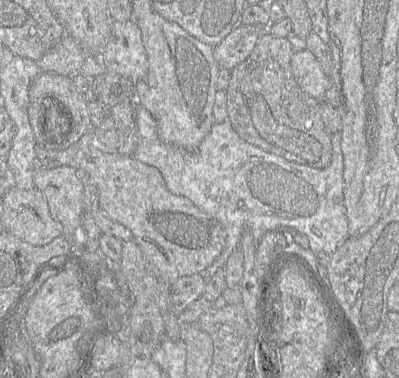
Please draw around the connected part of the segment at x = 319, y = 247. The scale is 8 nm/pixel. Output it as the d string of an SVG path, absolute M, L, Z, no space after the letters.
M136 104L135 121L138 144L133 157L156 167L171 193L190 199L200 210L219 221L226 231L221 254L199 273L206 284L240 247L244 231L250 231L254 240L259 242L268 231L289 228L308 237L309 248L314 254L325 252L331 256L349 237L344 205L341 132L331 134L332 157L329 166L316 169L244 141L233 129L230 119L215 122L194 150L164 143L158 136L155 119L142 105Z

